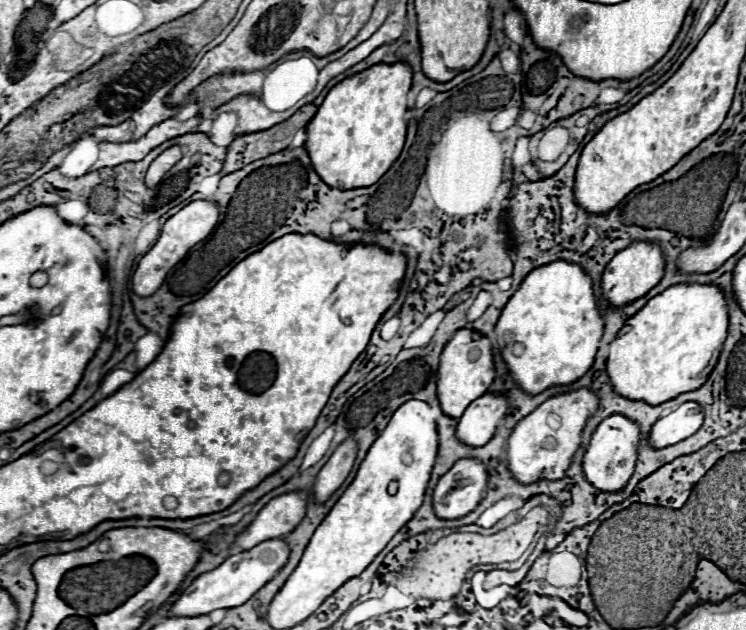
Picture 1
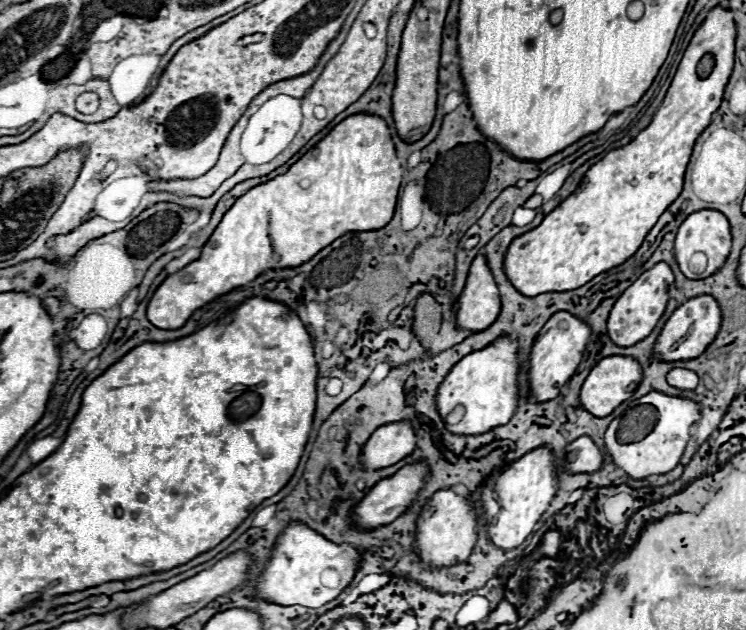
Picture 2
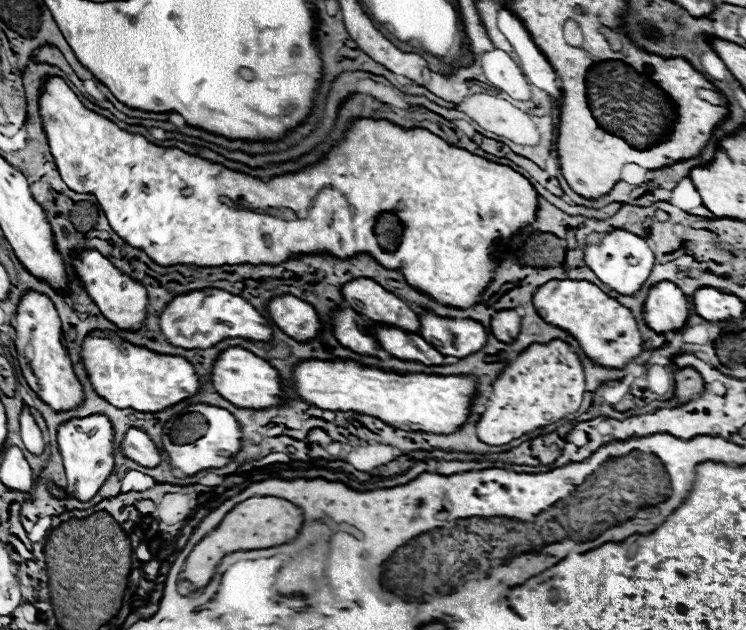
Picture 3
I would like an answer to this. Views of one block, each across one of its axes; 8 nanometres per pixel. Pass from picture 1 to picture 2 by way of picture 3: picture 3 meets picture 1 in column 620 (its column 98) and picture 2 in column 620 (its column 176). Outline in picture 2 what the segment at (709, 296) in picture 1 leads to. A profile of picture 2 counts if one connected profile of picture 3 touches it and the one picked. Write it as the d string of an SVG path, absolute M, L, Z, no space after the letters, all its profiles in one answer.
M608 356L608 358L602 358L592 370L590 374L586 376L584 384L582 384L582 390L580 390L580 406L584 410L588 410L590 414L594 416L608 416L612 414L612 410L622 404L624 400L628 400L636 386L640 384L640 378L642 378L642 370L638 366L638 362L634 358L624 358L624 356Z

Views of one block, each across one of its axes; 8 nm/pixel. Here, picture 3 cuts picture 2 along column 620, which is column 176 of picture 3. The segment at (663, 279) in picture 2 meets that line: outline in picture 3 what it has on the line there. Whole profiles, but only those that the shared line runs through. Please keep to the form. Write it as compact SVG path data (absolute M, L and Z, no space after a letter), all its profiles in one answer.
M204 288L186 294L176 294L160 312L160 330L172 346L180 348L208 348L224 338L256 338L268 342L272 328L268 320L244 298L226 290Z

